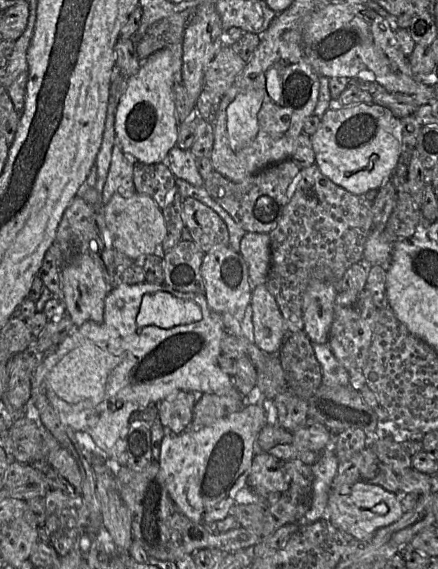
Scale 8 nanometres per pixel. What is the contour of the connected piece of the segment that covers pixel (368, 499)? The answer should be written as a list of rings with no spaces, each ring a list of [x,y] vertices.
[[[359,481],[351,487],[348,494],[335,494],[331,491],[324,518],[350,538],[370,540],[378,530],[391,525],[403,516],[402,494],[405,493],[389,492],[379,485]]]

